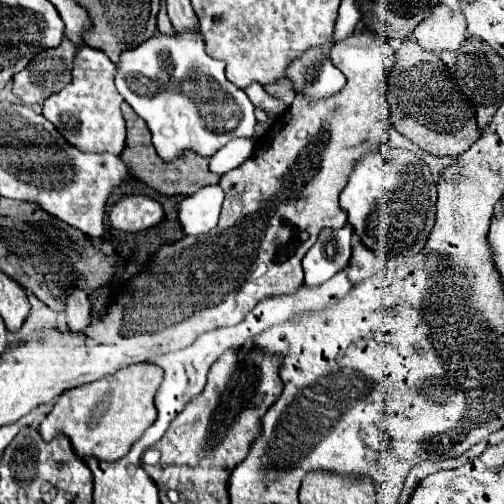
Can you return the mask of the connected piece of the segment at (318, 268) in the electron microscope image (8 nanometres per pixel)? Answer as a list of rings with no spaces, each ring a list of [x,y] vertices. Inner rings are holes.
[[[324,228],[316,244],[308,250],[302,260],[304,284],[318,286],[332,278],[336,272],[344,270],[350,260],[350,240],[352,228]]]

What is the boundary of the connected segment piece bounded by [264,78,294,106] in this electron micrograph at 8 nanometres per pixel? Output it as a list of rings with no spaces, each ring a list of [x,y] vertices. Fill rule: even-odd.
[[[280,78],[278,82],[266,84],[266,86],[264,86],[264,90],[266,90],[270,96],[274,96],[274,98],[282,100],[286,106],[288,106],[288,104],[294,100],[294,92],[292,92],[292,88],[290,88],[290,82],[288,82],[286,78]]]

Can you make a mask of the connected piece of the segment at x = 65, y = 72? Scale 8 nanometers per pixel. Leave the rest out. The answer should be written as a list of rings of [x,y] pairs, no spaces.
[[[64,38],[58,48],[38,54],[22,72],[14,76],[14,96],[22,104],[40,104],[60,92],[72,76],[72,58],[76,46]]]

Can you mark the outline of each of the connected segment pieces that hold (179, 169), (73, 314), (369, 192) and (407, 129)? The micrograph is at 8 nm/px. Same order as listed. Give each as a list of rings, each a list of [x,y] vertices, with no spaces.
[[[122,102],[122,116],[126,120],[126,128],[128,128],[128,146],[122,154],[122,160],[126,162],[130,174],[134,174],[134,178],[142,180],[146,186],[150,186],[152,190],[166,194],[166,196],[176,196],[176,194],[192,194],[208,184],[218,184],[220,182],[220,174],[212,174],[208,168],[210,156],[200,156],[192,150],[184,152],[180,158],[174,158],[170,162],[162,160],[152,144],[152,132],[148,128],[148,124],[132,110],[132,106],[128,106],[128,102]]]
[[[72,288],[66,298],[66,316],[68,316],[68,328],[72,332],[84,332],[90,318],[90,298],[82,288]]]
[[[382,144],[380,148],[364,154],[356,162],[354,170],[348,176],[348,184],[340,194],[340,206],[348,212],[348,222],[354,226],[356,234],[368,248],[376,250],[382,258],[408,256],[408,254],[416,254],[424,246],[434,226],[436,196],[438,196],[436,180],[432,178],[428,164],[422,160],[422,156],[416,150]]]
[[[412,38],[402,40],[402,46],[396,50],[394,68],[390,76],[386,76],[384,96],[390,104],[392,126],[428,154],[456,158],[480,136],[472,102],[448,74],[440,56],[436,52],[424,50]]]

